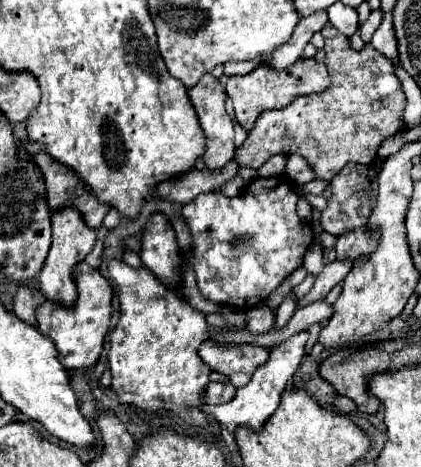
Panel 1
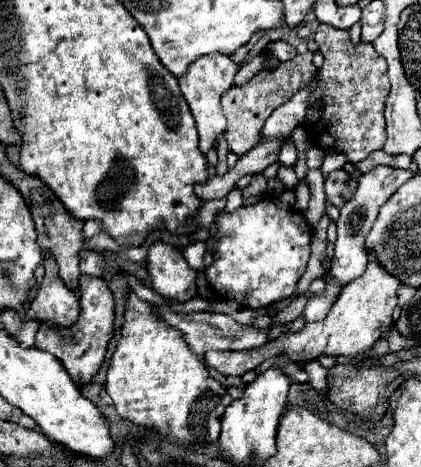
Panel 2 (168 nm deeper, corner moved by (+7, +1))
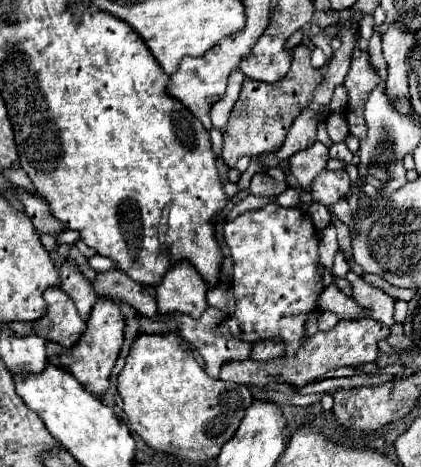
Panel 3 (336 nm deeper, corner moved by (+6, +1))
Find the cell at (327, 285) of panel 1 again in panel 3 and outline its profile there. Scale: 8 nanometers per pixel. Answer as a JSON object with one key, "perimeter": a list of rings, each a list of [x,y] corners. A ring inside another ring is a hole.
{"perimeter":[[[271,340],[271,342],[257,342],[253,344],[251,348],[251,360],[259,360],[259,362],[267,362],[267,360],[273,360],[273,358],[279,358],[283,356],[281,352],[285,352],[285,346],[281,346],[279,342]]]}

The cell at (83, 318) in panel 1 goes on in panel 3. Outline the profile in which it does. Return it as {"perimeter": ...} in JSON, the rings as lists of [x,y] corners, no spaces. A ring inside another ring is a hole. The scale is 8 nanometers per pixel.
{"perimeter":[[[99,298],[97,304],[93,306],[93,312],[91,312],[91,318],[87,322],[85,334],[81,336],[81,340],[71,350],[65,350],[59,344],[47,342],[49,364],[67,370],[69,374],[73,374],[79,380],[79,384],[85,390],[89,390],[95,396],[101,396],[101,394],[105,394],[109,390],[111,370],[115,366],[115,360],[117,360],[121,344],[123,344],[123,328],[125,328],[125,320],[123,320],[123,316],[119,312],[119,306],[115,302],[111,302],[111,300]]]}

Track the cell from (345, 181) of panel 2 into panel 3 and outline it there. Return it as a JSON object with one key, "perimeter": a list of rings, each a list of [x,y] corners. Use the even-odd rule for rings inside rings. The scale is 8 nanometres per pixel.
{"perimeter":[[[323,170],[311,184],[311,196],[323,206],[335,204],[349,190],[351,182],[345,170]]]}

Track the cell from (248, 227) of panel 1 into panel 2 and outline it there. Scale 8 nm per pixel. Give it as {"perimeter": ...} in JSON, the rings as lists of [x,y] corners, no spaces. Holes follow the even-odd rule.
{"perimeter":[[[260,200],[234,212],[220,210],[216,214],[216,252],[214,262],[206,268],[206,280],[216,294],[246,308],[264,308],[292,296],[310,258],[312,226],[304,214],[274,210],[268,204],[274,202]]]}

